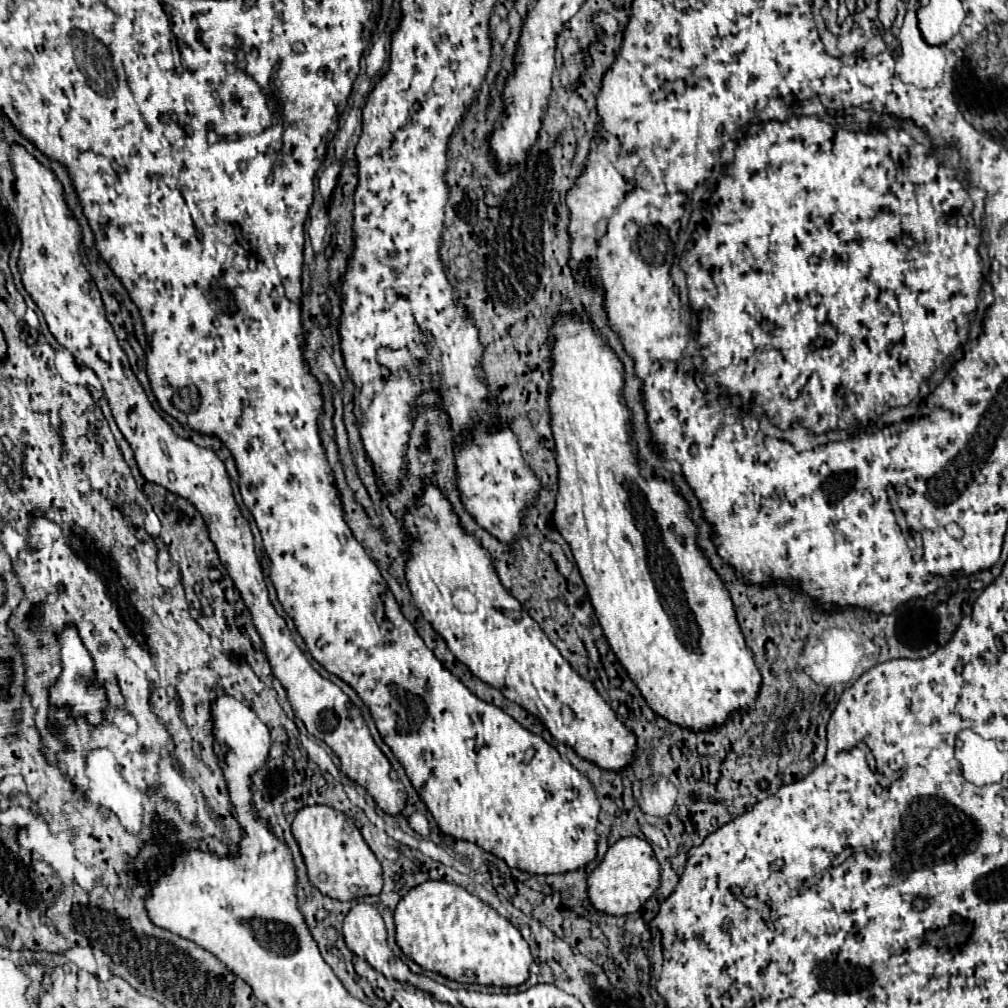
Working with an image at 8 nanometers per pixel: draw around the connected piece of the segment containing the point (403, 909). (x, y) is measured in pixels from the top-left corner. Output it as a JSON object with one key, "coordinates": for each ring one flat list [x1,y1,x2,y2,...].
{"coordinates":[[426,881,400,899,394,911,395,939,406,957,426,971,440,973,458,983,480,983,496,987,516,987,528,979,532,955,520,931,488,903,468,893,464,887,448,881]]}

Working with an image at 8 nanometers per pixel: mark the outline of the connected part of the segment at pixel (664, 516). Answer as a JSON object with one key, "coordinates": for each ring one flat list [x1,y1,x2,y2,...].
{"coordinates":[[564,315,556,319,556,325,552,327,552,395,550,395,550,407,552,407,552,431,556,439,556,461,558,461,558,497,556,497,556,511,554,511,554,523,556,529,562,533,562,537,572,547,572,555,576,559,576,565,582,573,582,579,588,587,588,595,592,599,592,605,596,609,596,617,604,629,604,635,622,663,622,667,628,671,630,679,636,683,636,687,642,691,644,699,648,699,648,705,658,715,664,715,664,719,682,725,692,727,692,731,706,731,708,727,716,727,728,719,732,711,750,709,756,703,756,695,762,683,760,673,756,671,756,663,752,659,752,651,748,651,744,637,740,635,740,625,734,613,732,599,716,575,712,567,708,565,706,557,696,545,696,525,688,517,688,503,678,495,676,487,670,481,662,481,658,477,646,477,640,473,640,467,634,457,634,447,630,439,630,411,626,409,620,391,624,387,624,367,616,359,616,355,610,351,610,347,602,341,600,335,594,333,592,323,578,315]]}

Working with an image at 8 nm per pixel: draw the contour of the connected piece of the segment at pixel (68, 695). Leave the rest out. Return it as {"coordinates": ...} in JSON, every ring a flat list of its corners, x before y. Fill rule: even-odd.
{"coordinates":[[74,625,64,627,60,633,56,633,56,639,60,641,60,659,62,659,62,673,58,675,56,683,48,687,48,703,52,709,58,707,70,707,72,717,86,717,88,725,96,727,102,723,104,713,108,709,108,697,106,689,98,685,96,671,94,671,94,659,84,647,78,629]]}

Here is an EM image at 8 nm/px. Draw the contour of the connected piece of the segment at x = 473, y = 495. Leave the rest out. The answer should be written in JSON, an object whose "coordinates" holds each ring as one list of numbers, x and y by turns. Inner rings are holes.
{"coordinates":[[500,427,496,433,478,435,472,439,472,447,464,447,460,451,458,471,460,471,460,491,464,507,470,515,476,517,478,525,482,525,496,539,510,543,516,539,516,531,520,527,520,511,528,499,536,497,536,475,524,467,524,459,520,455,520,445,516,443,516,435,508,431,508,427]]}

